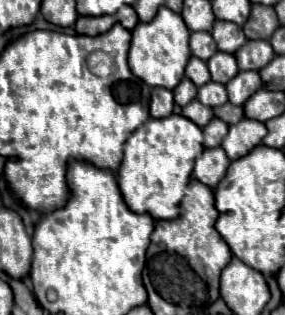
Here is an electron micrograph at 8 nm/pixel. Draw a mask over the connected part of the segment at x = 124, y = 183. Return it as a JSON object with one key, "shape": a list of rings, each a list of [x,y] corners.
{"shape":[[[183,115],[149,119],[123,144],[123,159],[117,171],[119,189],[129,209],[149,213],[153,219],[179,217],[179,203],[193,173],[193,163],[203,153],[203,133],[193,121]]]}

